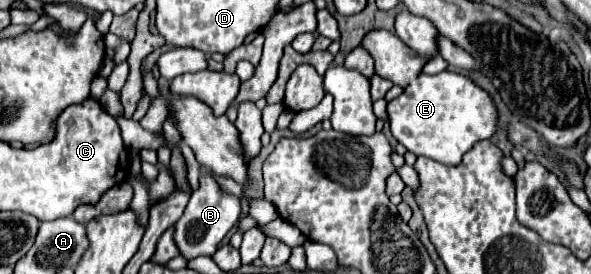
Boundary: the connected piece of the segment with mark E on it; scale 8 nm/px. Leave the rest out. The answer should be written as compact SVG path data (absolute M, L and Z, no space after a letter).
M420 73L408 87L404 87L402 95L388 103L388 123L394 139L410 153L430 157L444 165L458 165L476 141L492 137L496 109L490 95L460 73Z

